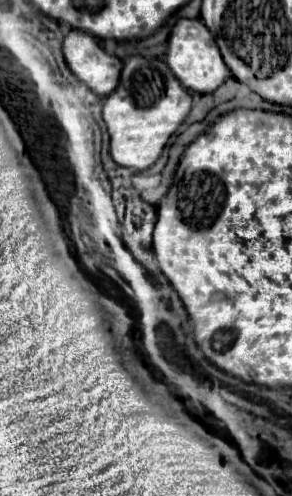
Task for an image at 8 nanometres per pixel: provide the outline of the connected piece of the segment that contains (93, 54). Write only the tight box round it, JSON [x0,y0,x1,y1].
[64,29,122,95]

